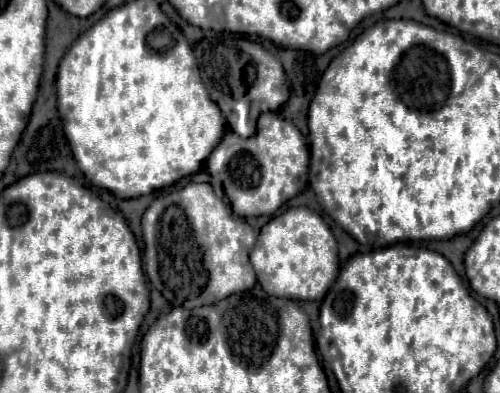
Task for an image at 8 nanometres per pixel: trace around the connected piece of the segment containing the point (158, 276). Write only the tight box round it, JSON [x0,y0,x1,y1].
[142,182,256,308]

